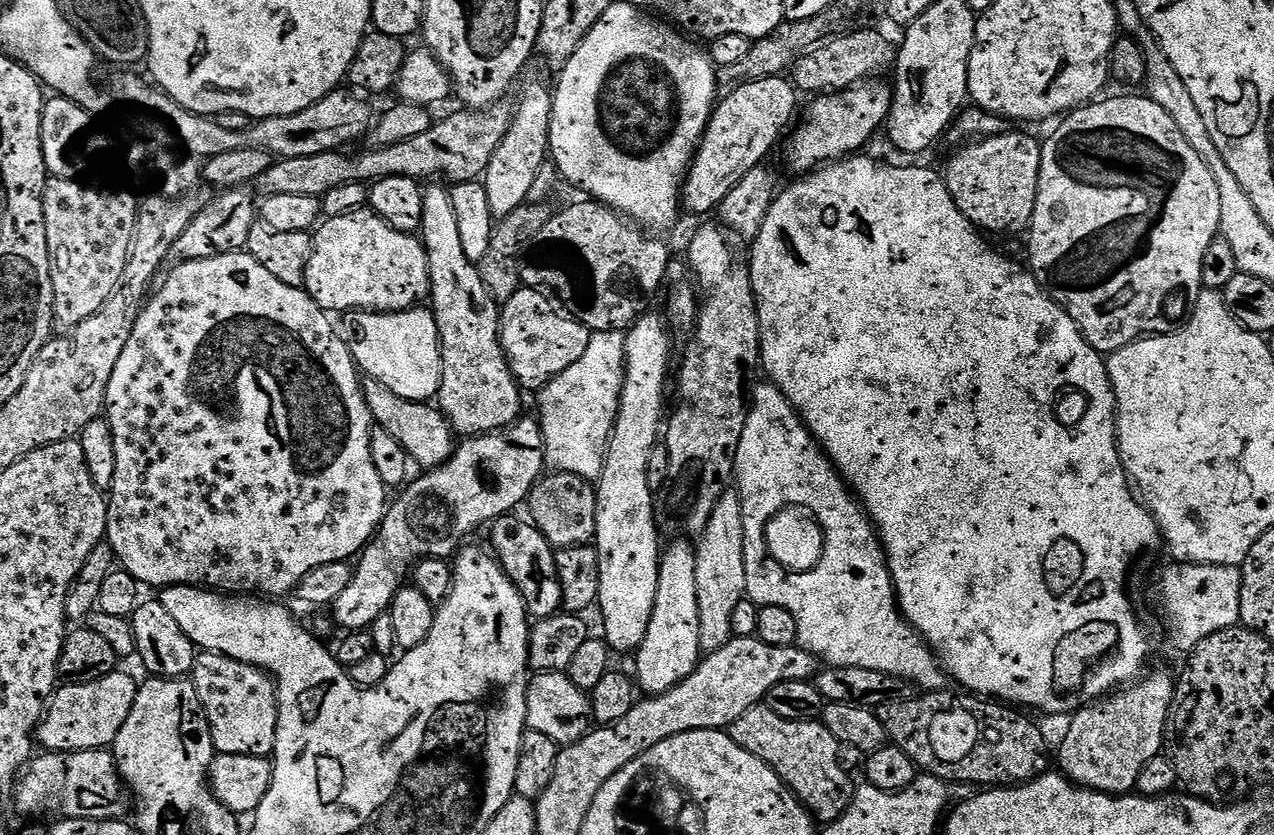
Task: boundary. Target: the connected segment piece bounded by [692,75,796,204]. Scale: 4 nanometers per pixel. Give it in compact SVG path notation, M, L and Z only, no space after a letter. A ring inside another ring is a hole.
M783 75L762 78L736 86L715 105L710 118L709 127L699 143L692 168L695 192L692 200L698 204L710 201L716 194L716 187L724 180L724 175L735 164L741 163L740 151L749 143L766 136L776 135L792 120L796 108L795 85ZM748 116L756 116L752 124L748 124Z

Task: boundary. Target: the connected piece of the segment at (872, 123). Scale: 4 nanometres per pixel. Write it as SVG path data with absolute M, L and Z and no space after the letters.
M870 80L866 86L850 86L846 89L830 92L820 97L808 112L808 123L800 127L794 134L788 152L790 156L791 166L798 172L798 174L806 174L818 166L833 161L838 158L850 156L861 151L867 144L865 144L879 128L888 119L889 110L891 108L892 91L891 87L886 83Z

